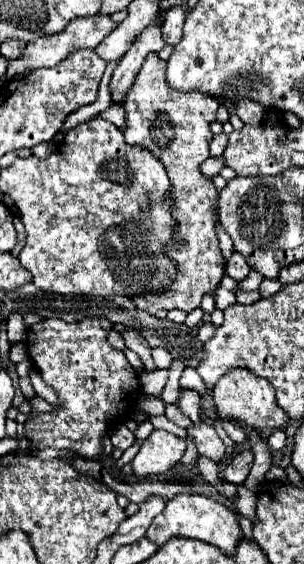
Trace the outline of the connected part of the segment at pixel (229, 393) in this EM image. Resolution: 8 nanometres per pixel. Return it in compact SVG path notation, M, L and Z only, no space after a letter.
M232 368L216 382L214 404L222 420L228 420L228 418L242 420L256 430L282 428L288 422L288 414L276 404L276 390L272 388L272 384L268 384L268 380L260 380L258 376L252 376L252 372L244 368Z

